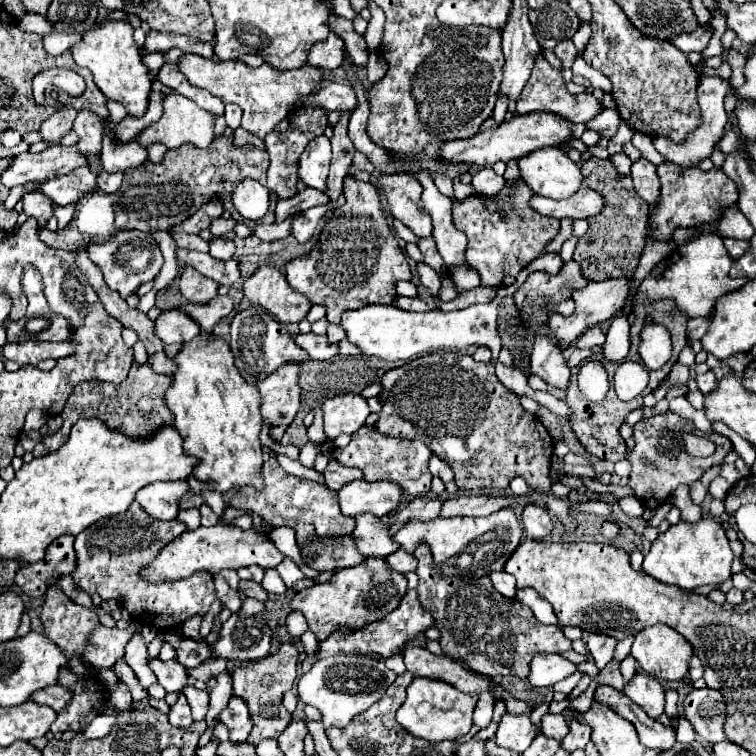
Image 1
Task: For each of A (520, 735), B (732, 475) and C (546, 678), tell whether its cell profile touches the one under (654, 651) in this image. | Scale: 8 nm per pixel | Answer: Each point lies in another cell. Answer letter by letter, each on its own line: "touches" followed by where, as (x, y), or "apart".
A: apart
B: apart
C: apart

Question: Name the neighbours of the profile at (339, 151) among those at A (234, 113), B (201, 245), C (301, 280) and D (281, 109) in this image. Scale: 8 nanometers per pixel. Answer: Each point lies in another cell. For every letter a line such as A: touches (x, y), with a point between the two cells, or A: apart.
A: apart
B: apart
C: touches (342, 184)
D: apart

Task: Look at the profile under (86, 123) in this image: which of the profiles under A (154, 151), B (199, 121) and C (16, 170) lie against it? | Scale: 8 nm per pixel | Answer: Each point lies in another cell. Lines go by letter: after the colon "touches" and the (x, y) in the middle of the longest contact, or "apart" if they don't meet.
A: apart
B: apart
C: touches (84, 154)

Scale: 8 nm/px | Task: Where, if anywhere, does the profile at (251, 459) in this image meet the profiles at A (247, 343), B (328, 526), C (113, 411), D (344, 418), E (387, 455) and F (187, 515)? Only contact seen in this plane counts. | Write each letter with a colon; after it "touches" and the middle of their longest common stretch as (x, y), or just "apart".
A: touches (237, 368)
B: touches (263, 479)
C: touches (167, 404)
D: apart
E: apart
F: apart

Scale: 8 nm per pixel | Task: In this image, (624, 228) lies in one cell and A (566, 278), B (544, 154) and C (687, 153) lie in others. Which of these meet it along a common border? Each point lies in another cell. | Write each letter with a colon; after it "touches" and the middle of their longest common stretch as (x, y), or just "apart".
A: touches (580, 269)
B: touches (581, 175)
C: apart

